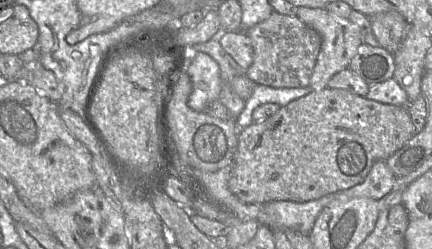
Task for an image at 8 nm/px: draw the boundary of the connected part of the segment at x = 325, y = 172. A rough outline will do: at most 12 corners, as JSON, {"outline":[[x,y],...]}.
{"outline":[[311,91],[238,130],[243,203],[362,183],[407,106]]}

